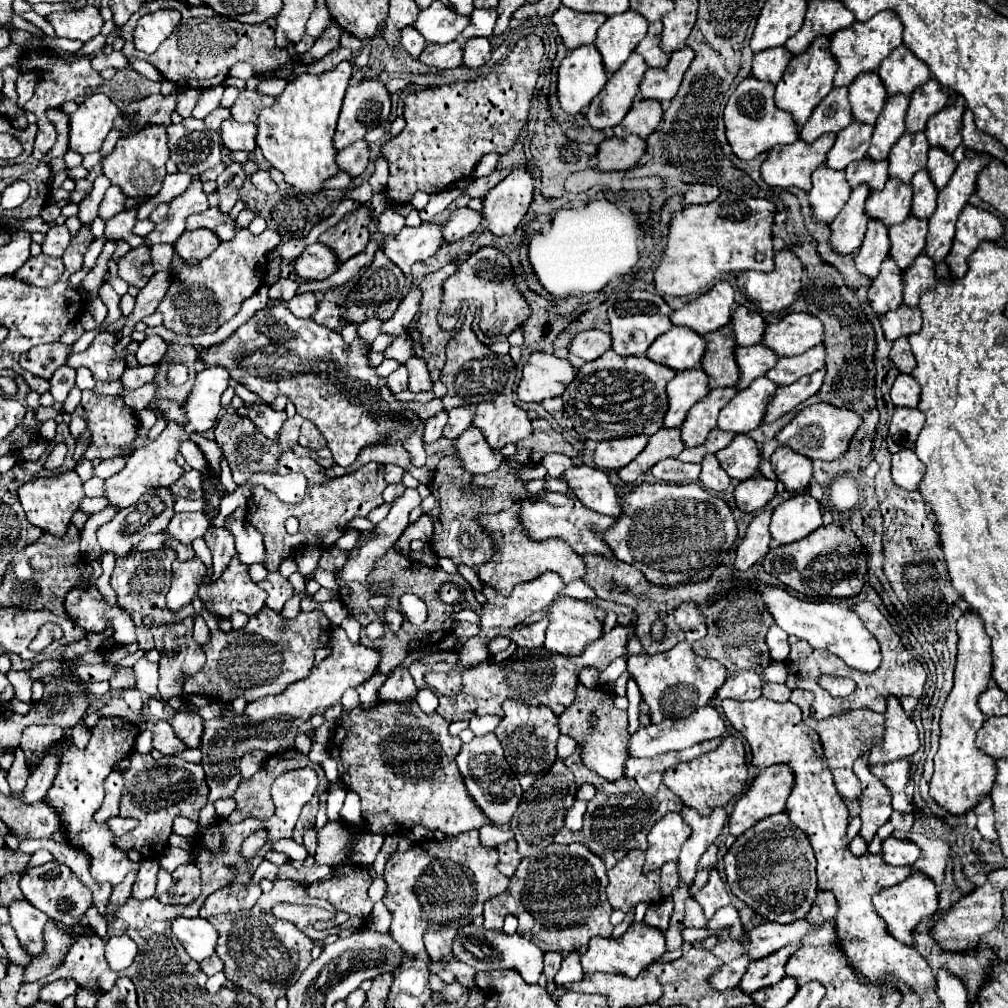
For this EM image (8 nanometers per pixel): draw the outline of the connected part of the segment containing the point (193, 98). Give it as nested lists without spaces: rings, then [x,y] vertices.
[[[184,88],[184,92],[178,96],[178,104],[176,104],[176,112],[182,116],[182,118],[188,118],[192,116],[192,110],[196,106],[196,102],[200,100],[202,96],[202,90],[194,90],[194,88]]]

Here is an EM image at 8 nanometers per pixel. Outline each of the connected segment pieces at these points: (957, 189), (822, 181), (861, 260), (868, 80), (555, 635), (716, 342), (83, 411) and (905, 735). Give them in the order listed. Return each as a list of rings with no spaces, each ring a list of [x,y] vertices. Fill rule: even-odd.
[[[980,152],[976,158],[964,158],[958,164],[958,168],[952,174],[952,178],[948,180],[948,184],[940,190],[940,194],[938,194],[938,208],[932,214],[932,218],[928,220],[930,230],[928,230],[928,236],[926,236],[926,254],[932,260],[940,262],[942,258],[948,256],[948,252],[952,248],[952,240],[954,240],[954,224],[958,220],[958,214],[966,206],[966,202],[972,196],[972,192],[976,190],[976,176],[986,168],[988,160],[992,160],[992,154],[984,154],[984,152]]]
[[[822,164],[812,172],[812,190],[808,192],[814,216],[830,224],[836,218],[836,212],[840,212],[842,206],[846,204],[850,192],[852,188],[848,188],[844,172],[836,172]]]
[[[870,220],[864,242],[862,242],[862,246],[858,248],[858,254],[856,254],[858,272],[862,276],[874,280],[880,272],[882,260],[888,256],[890,246],[892,244],[888,240],[888,228],[884,228],[884,224],[880,224],[878,220]]]
[[[864,72],[864,76],[858,76],[848,86],[848,90],[850,90],[850,104],[852,104],[854,120],[874,124],[888,98],[880,76],[876,76],[876,72]]]
[[[558,596],[548,612],[550,624],[544,646],[566,656],[580,656],[586,644],[598,640],[604,632],[602,620],[596,618],[596,604]]]
[[[724,326],[712,334],[706,334],[706,354],[702,358],[702,368],[710,378],[710,388],[734,386],[740,380],[740,368],[736,364],[736,340],[732,328]]]
[[[84,390],[82,402],[72,416],[88,420],[92,444],[126,444],[136,438],[138,418],[134,410],[124,404],[122,396],[106,396],[96,394],[94,390]]]
[[[888,696],[888,708],[884,718],[886,718],[886,734],[872,748],[870,756],[880,758],[884,762],[910,758],[918,750],[918,728],[912,716],[902,710],[896,696]]]

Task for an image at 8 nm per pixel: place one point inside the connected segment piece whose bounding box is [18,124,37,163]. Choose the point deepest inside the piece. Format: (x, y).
(27, 137)

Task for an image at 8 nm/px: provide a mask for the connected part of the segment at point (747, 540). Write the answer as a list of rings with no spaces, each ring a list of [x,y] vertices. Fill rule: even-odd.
[[[764,508],[748,526],[748,532],[744,536],[744,540],[738,544],[736,548],[736,562],[734,566],[738,570],[748,570],[750,566],[754,566],[760,558],[764,558],[770,550],[770,516],[772,516],[774,508]]]

